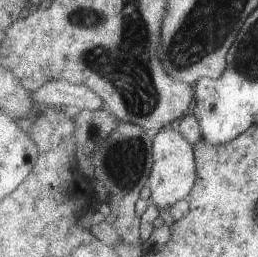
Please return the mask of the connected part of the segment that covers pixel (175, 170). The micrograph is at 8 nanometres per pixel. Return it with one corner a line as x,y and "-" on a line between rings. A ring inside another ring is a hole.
165,128
153,137
154,168
148,186
151,188
151,203
158,210
168,211
178,202
186,201
198,180
197,159
194,145
190,144
179,129

